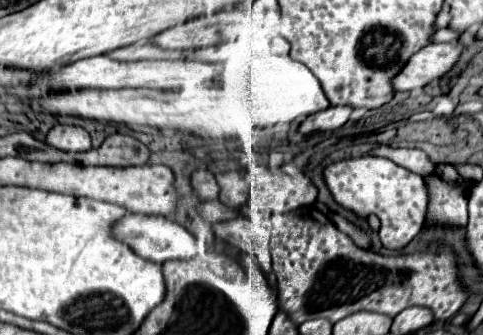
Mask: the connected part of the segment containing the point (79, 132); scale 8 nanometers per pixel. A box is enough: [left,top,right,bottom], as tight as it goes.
[47,125,91,151]

